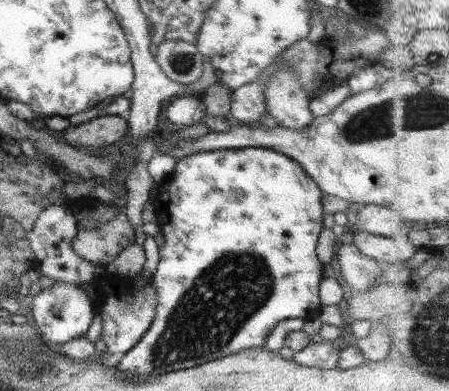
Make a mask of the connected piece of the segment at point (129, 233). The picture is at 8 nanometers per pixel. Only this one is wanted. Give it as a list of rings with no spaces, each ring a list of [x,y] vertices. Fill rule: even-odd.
[[[122,209],[115,210],[113,218],[101,223],[100,228],[101,231],[77,229],[71,247],[84,260],[105,265],[134,243],[134,232]]]

